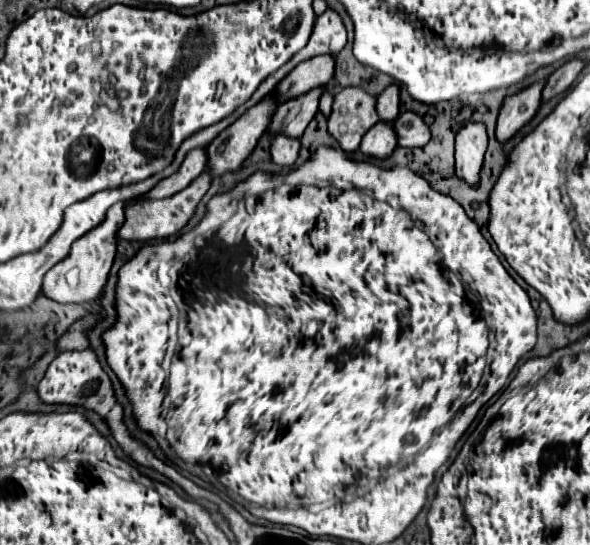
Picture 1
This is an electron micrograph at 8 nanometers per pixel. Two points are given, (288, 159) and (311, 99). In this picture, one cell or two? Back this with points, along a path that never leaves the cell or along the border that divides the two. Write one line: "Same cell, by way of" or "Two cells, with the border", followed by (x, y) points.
Two cells, with the border (269, 136), (275, 134), (286, 134), (289, 135), (291, 138), (300, 139)

